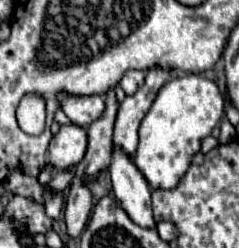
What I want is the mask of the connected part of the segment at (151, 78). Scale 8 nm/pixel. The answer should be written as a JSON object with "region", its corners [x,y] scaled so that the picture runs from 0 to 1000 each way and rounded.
{"region":[[[636,270],[611,286],[603,343],[561,383],[536,383],[502,415],[502,448],[477,504],[477,585],[502,585],[527,617],[561,625],[586,496],[619,456],[628,423],[644,415],[661,367],[703,319],[711,319],[711,278]]]}

